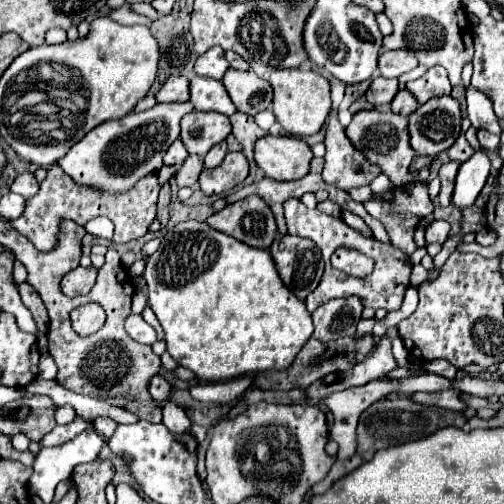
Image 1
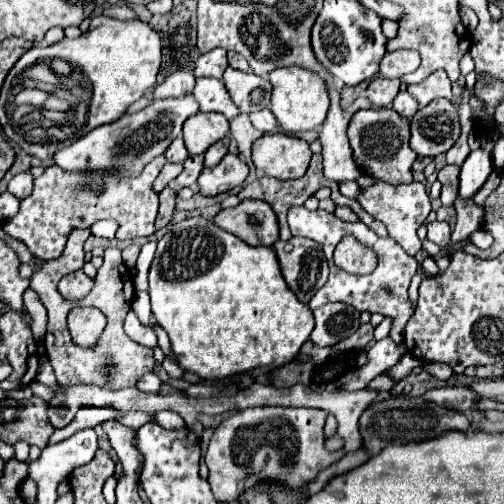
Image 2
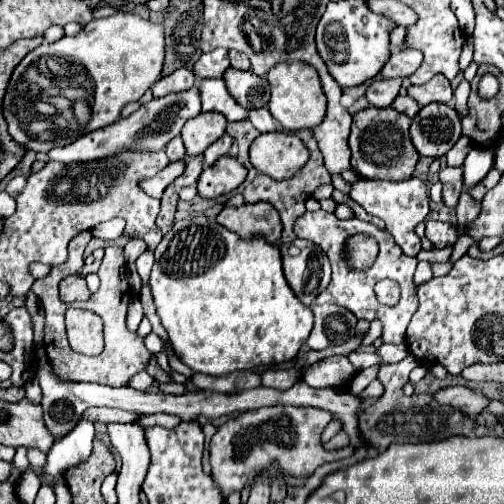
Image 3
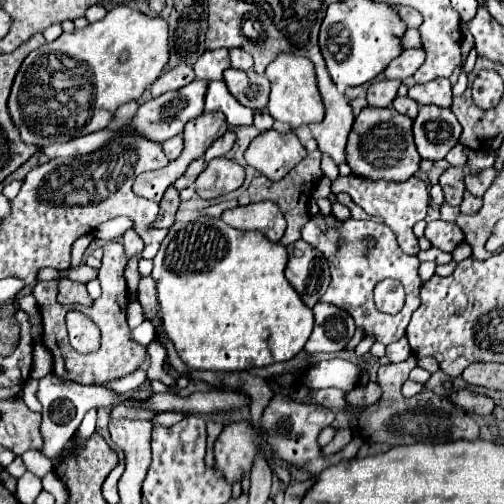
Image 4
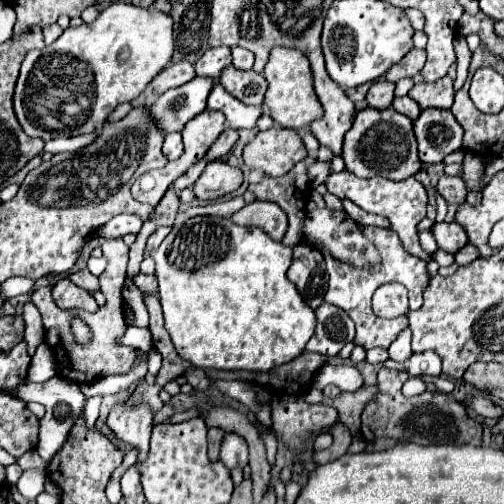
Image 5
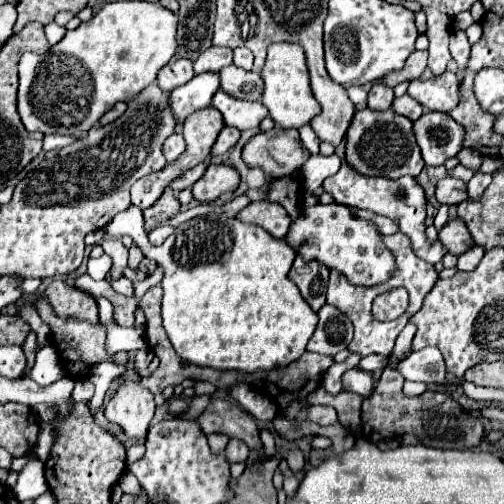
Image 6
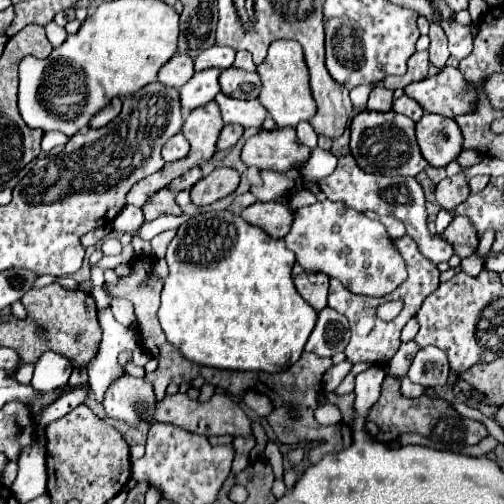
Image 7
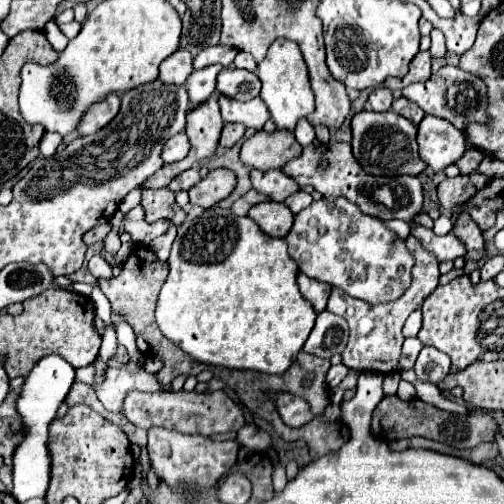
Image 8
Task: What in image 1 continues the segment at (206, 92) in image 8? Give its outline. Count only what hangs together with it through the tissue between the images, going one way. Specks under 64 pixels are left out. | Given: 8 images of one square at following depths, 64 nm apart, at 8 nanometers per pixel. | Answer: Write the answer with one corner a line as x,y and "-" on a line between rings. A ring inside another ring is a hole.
190,102
156,104
140,114
130,112
120,120
110,120
96,126
80,142
76,142
58,164
78,184
92,186
106,192
122,192
132,188
148,172
156,172
162,166
162,156
168,146
180,136
180,120
192,112

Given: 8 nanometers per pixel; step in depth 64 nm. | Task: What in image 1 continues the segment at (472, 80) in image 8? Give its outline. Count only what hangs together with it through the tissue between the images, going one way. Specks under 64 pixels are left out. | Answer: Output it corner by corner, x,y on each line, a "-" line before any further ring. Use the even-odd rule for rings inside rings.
434,66
422,78
418,78
414,82
408,82
406,88
414,94
414,98
420,104
424,104
424,102
428,102
430,98
436,98
436,96
448,96
450,90
452,90
448,74
440,66

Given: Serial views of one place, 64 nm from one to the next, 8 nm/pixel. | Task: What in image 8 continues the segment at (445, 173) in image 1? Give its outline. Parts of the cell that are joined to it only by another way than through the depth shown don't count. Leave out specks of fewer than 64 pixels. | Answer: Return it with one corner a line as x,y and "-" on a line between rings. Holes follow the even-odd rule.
460,174
456,178
446,178
444,182
438,184
438,202
444,210
452,210
456,204
470,200
476,192
478,190
470,182
470,178

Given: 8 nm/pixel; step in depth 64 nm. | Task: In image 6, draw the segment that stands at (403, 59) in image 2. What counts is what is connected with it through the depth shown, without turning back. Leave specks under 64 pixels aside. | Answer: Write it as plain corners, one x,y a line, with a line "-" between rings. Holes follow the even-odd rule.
420,50
412,52
410,58
406,60
404,70
388,74
388,76
384,78
384,84
388,84
388,86
394,88
394,86
400,84
400,82
412,82
412,80
418,80
418,78
422,76
422,72
426,70
426,60
428,60
428,52
420,52

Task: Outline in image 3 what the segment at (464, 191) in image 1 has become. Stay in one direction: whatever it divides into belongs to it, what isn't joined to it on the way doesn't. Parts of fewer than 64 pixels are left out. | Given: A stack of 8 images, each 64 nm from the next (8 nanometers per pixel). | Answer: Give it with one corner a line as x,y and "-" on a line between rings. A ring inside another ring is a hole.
472,148
464,162
464,190
478,184
488,170
494,166
494,150
492,148

